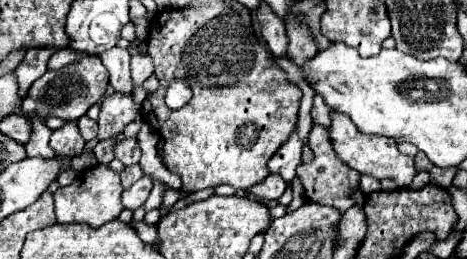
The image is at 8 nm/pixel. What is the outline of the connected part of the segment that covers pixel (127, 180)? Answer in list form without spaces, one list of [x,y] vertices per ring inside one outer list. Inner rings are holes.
[[[135,164],[135,166],[127,166],[127,168],[121,172],[121,184],[123,184],[123,188],[133,186],[141,176],[143,176],[143,172],[141,172],[139,164]]]

